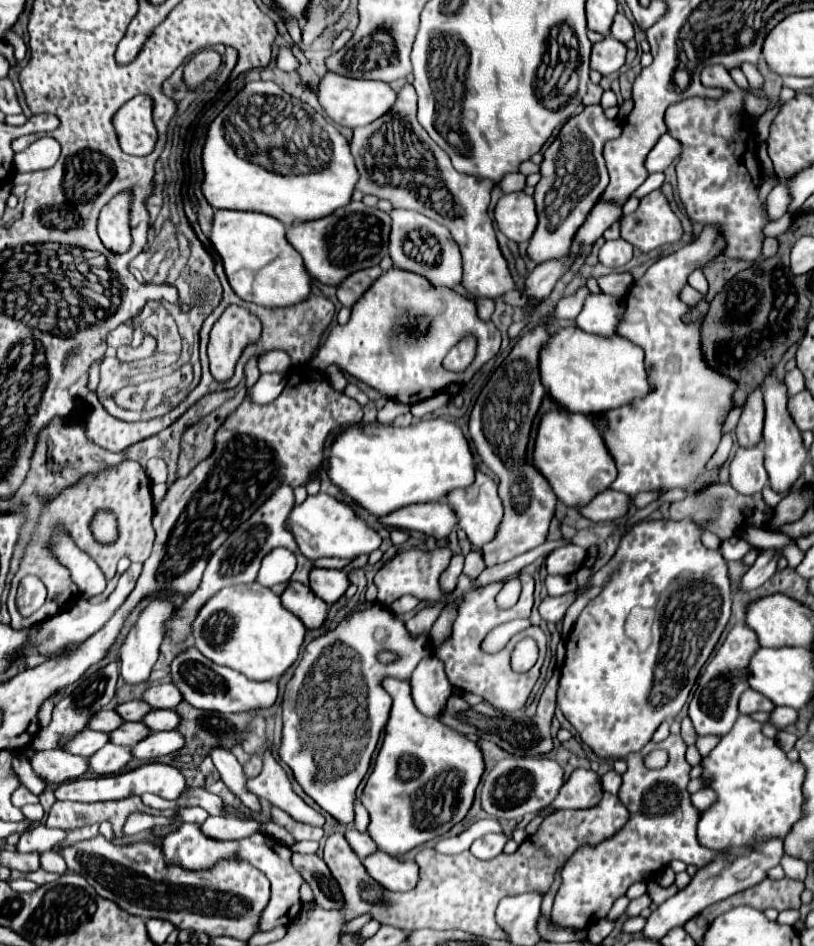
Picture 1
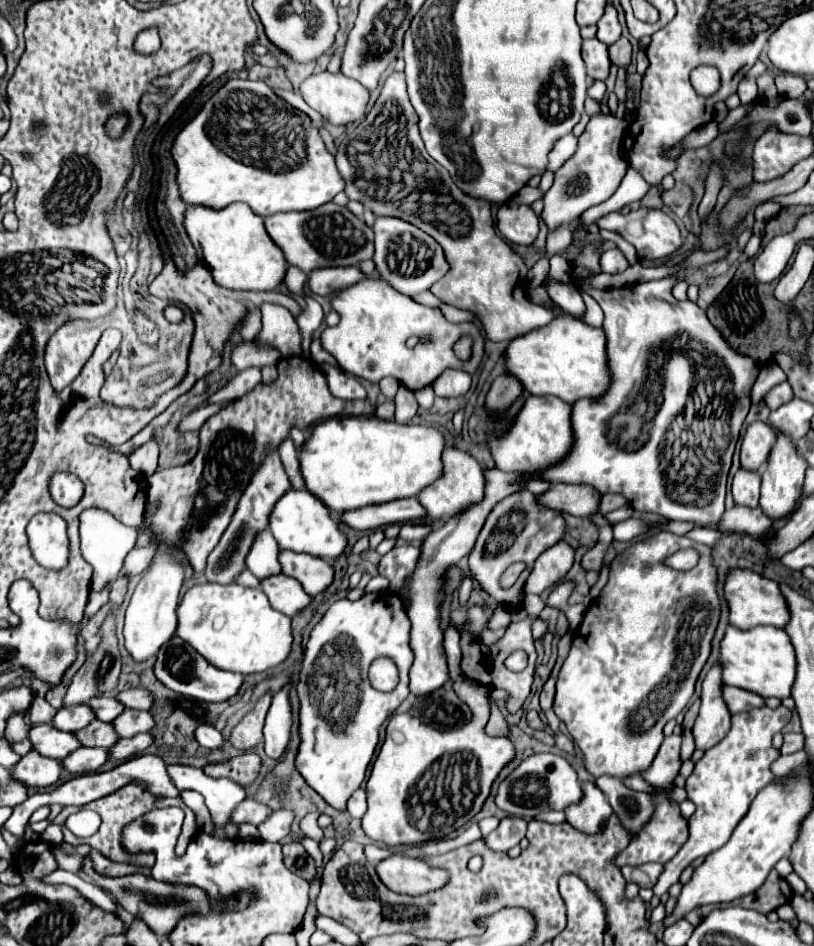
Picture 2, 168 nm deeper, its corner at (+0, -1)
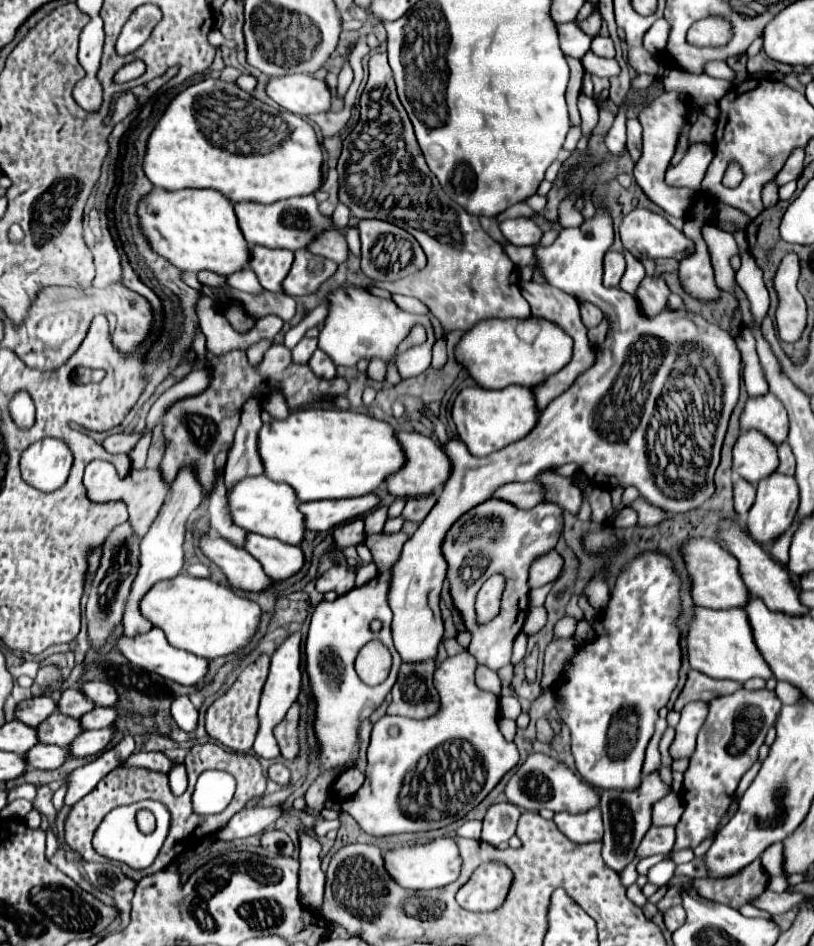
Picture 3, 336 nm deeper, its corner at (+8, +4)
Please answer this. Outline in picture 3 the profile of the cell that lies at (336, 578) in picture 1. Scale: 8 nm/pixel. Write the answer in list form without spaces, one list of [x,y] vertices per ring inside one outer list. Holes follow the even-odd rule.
[[[249,532],[245,538],[245,550],[261,562],[265,574],[273,580],[285,580],[303,568],[303,550],[279,542],[277,538],[263,538]]]

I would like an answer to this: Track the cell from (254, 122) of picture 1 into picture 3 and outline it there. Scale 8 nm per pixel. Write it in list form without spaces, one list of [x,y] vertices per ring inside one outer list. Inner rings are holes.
[[[207,78],[185,88],[167,104],[147,140],[143,172],[153,186],[163,190],[213,188],[231,202],[277,202],[279,198],[307,196],[317,192],[321,186],[321,164],[323,152],[307,120],[287,114],[285,110],[275,112],[271,106],[253,100],[249,92],[241,90],[233,82]]]

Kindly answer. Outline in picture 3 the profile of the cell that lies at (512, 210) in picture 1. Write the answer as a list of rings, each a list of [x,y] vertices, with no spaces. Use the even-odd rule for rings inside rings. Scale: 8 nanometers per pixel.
[[[531,218],[505,220],[501,226],[503,236],[515,246],[537,246],[541,242],[541,228]]]

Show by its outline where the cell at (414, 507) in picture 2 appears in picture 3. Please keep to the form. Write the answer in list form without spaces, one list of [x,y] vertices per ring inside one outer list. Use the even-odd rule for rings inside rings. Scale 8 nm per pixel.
[[[375,494],[347,498],[347,500],[317,500],[317,502],[303,502],[299,504],[301,514],[305,516],[305,528],[315,532],[331,530],[347,520],[363,516],[375,510],[379,498]]]

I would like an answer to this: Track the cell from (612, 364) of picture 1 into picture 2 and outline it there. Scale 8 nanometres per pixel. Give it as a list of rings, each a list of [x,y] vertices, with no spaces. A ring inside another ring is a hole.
[[[567,313],[557,315],[547,327],[513,339],[505,355],[505,369],[511,371],[511,375],[523,383],[525,391],[533,395],[553,395],[573,405],[583,397],[599,399],[611,387],[607,337],[603,327],[591,327]]]

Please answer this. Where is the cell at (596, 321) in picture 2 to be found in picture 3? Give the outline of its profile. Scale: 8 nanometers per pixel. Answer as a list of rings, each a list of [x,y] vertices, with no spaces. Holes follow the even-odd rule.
[[[581,302],[581,316],[587,328],[595,328],[603,320],[603,312],[591,302]]]

